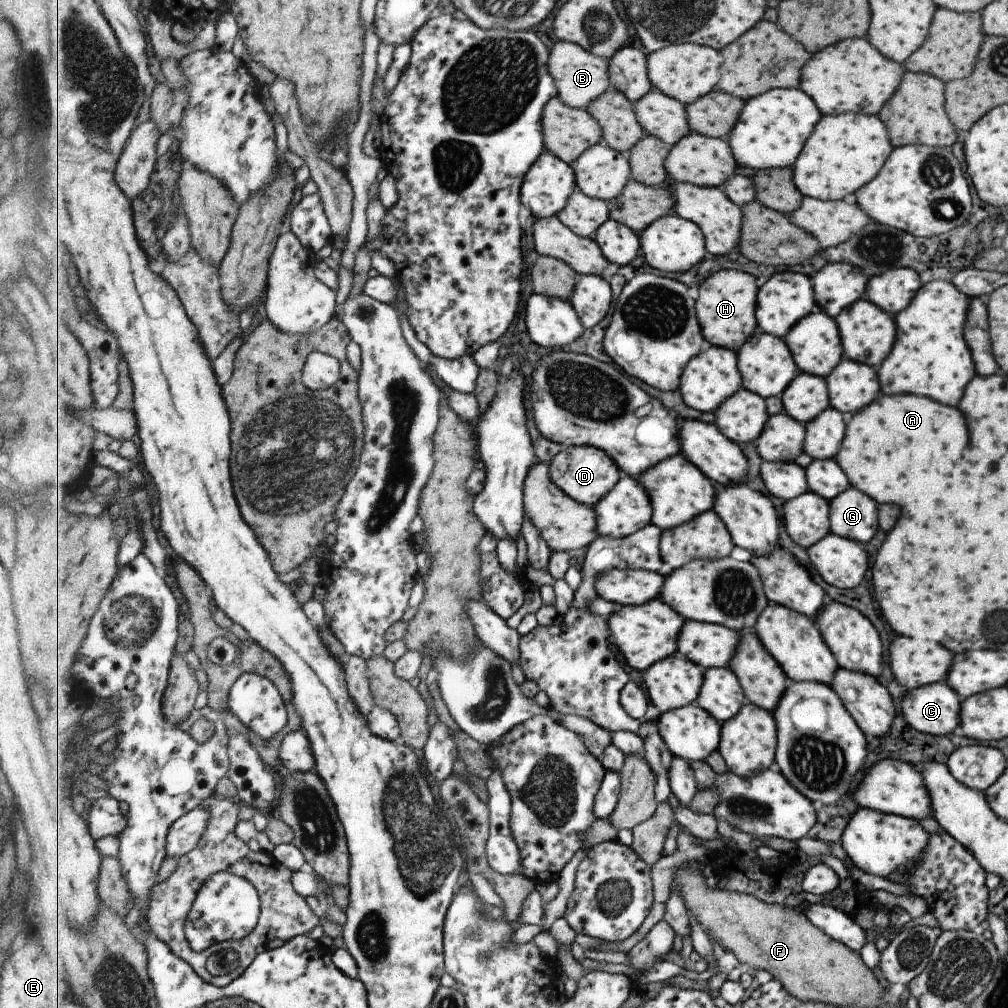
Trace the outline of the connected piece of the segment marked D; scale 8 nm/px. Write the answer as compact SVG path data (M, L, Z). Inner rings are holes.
M587 445L567 447L557 454L550 462L550 475L552 481L571 495L571 498L589 507L594 507L618 485L623 478L623 471L606 451Z

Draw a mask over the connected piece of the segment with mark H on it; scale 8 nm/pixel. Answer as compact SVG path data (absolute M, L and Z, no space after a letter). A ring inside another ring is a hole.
M737 269L718 270L700 284L696 289L698 292L696 313L704 337L712 346L727 347L737 352L759 331L757 318L759 289L755 275Z

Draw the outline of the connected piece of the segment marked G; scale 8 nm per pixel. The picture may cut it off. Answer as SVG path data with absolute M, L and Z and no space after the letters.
M848 486L829 501L830 532L841 538L867 542L877 530L878 506L856 487Z

